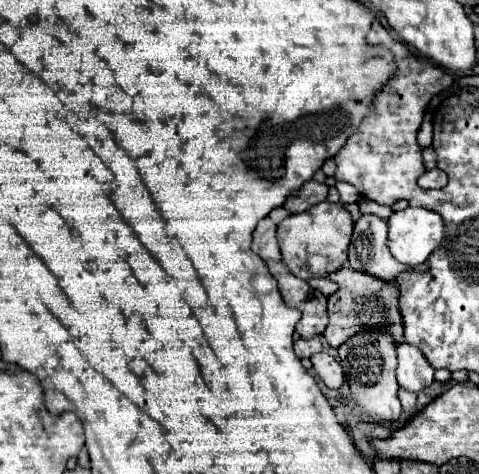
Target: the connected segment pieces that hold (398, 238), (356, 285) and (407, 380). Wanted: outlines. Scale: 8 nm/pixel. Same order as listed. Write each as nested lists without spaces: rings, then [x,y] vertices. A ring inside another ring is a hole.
[[[406,207],[388,219],[388,249],[404,265],[420,265],[442,243],[444,223],[434,211]]]
[[[342,267],[340,271],[332,273],[328,279],[332,279],[336,275],[336,283],[338,283],[338,291],[332,293],[328,297],[328,315],[330,315],[330,325],[324,331],[326,341],[338,349],[346,339],[350,339],[356,333],[364,333],[368,329],[382,329],[388,331],[396,343],[400,343],[402,339],[402,321],[400,321],[400,313],[398,313],[398,287],[396,283],[384,283],[380,281],[380,291],[374,295],[372,293],[372,285],[368,283],[368,275],[354,271],[350,267]]]
[[[400,343],[396,377],[400,387],[418,393],[434,383],[434,369],[430,367],[430,363],[426,363],[426,357],[422,355],[422,351],[418,351],[414,345]]]

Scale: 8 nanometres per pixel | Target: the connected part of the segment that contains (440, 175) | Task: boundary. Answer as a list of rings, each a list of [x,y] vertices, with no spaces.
[[[440,169],[426,171],[426,173],[420,175],[420,179],[418,179],[418,185],[420,185],[422,189],[442,189],[446,183],[448,183],[448,177],[446,177],[446,173],[440,171]]]

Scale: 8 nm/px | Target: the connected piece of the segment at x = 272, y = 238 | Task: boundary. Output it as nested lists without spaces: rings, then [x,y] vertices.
[[[270,217],[262,219],[254,231],[254,241],[252,241],[252,251],[262,259],[262,261],[282,261],[280,249],[276,243],[276,225],[270,221]]]

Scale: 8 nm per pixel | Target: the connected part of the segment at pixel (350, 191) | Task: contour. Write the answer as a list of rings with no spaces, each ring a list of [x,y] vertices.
[[[336,183],[336,189],[340,193],[340,199],[342,199],[342,205],[350,205],[350,203],[356,203],[360,199],[358,191],[354,187],[350,187],[348,183]]]

